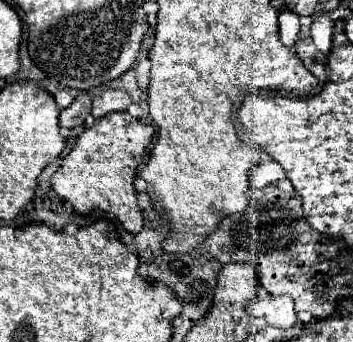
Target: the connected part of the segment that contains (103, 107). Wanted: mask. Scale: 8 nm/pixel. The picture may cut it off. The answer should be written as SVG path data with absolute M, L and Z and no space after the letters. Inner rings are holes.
M102 90L98 96L94 96L94 102L92 102L92 116L94 118L100 118L104 114L110 114L110 112L118 112L118 110L126 110L128 104L130 104L130 96L122 90Z

